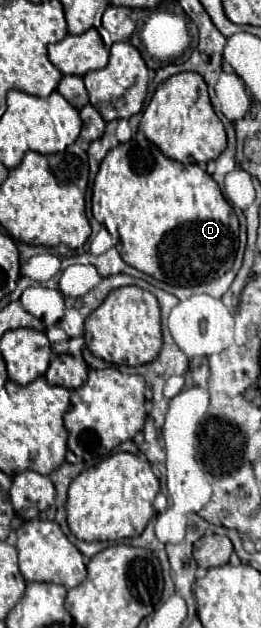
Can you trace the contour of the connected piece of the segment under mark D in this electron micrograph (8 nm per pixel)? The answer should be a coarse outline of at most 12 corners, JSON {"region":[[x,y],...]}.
{"region":[[131,139],[105,155],[93,217],[131,267],[201,285],[239,223],[195,163]]}

